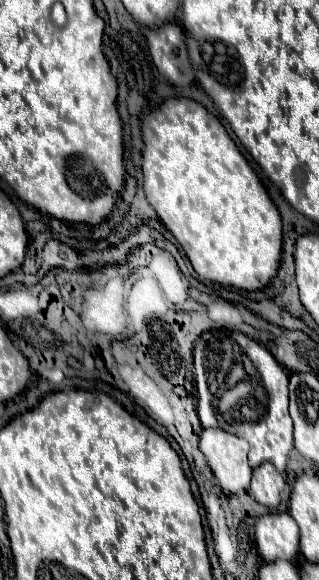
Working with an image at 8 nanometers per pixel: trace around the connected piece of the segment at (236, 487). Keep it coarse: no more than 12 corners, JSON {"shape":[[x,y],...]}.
{"shape":[[203,428],[199,448],[225,494],[249,488],[249,444]]}

